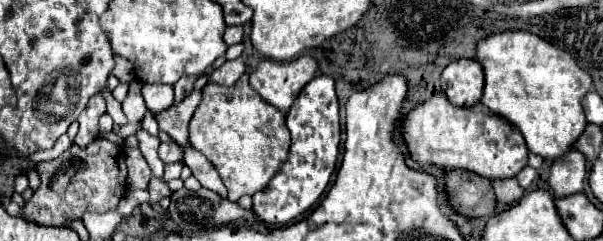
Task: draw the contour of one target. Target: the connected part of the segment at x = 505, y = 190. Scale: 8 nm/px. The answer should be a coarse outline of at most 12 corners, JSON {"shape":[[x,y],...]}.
{"shape":[[516,178],[494,180],[496,200],[514,204],[524,196]]}

